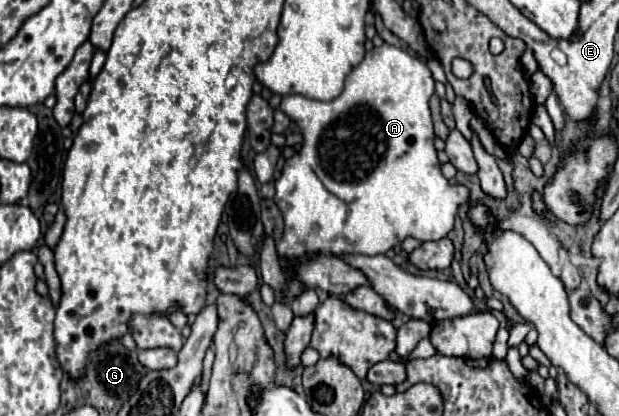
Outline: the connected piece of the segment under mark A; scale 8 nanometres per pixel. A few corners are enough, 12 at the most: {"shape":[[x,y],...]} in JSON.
{"shape":[[384,42],[330,102],[280,110],[301,149],[274,196],[292,264],[442,240],[434,78]]}

